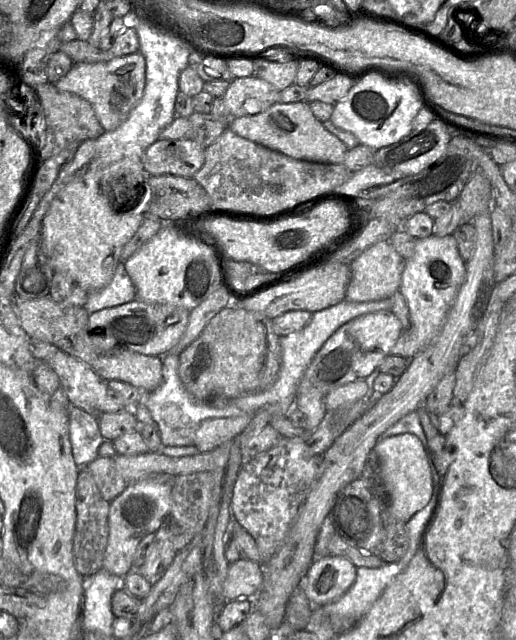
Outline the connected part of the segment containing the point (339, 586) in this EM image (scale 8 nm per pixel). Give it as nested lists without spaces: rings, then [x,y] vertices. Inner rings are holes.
[[[327,555],[313,561],[303,590],[314,606],[323,606],[342,597],[356,580],[357,567],[348,559]]]

